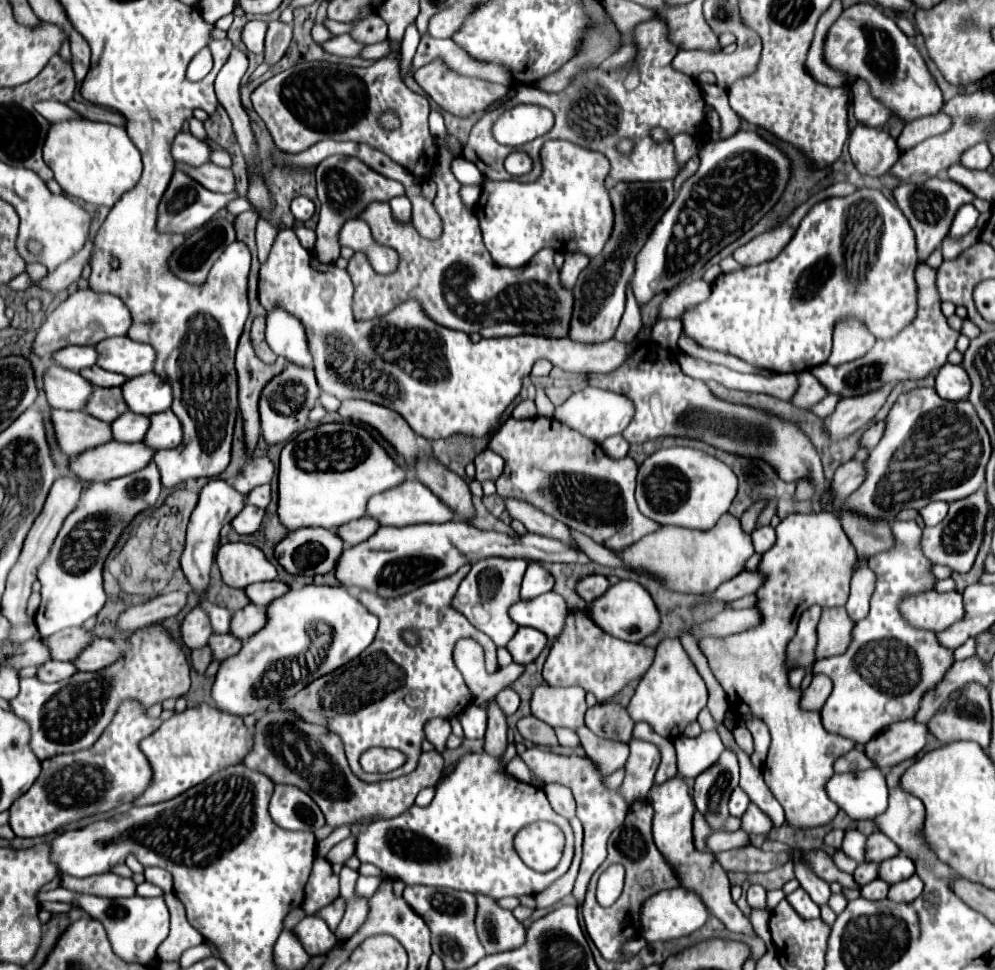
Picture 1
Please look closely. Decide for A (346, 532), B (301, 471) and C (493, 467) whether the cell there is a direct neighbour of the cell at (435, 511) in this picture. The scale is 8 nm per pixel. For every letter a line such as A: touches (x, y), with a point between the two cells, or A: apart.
A: touches (375, 519)
B: touches (383, 492)
C: apart

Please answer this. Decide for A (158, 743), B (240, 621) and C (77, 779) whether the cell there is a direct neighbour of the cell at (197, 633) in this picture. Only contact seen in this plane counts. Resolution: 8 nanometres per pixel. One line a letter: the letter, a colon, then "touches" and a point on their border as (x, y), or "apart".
A: apart
B: apart
C: apart

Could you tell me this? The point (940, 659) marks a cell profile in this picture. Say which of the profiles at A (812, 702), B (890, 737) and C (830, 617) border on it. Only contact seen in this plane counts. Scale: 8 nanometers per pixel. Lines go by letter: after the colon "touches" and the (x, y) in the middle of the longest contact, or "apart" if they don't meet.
A: touches (831, 689)
B: touches (887, 727)
C: touches (842, 652)

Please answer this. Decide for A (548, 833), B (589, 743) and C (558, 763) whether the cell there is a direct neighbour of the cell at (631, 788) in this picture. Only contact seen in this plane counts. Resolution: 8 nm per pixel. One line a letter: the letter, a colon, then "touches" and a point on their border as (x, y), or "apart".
A: apart
B: touches (628, 754)
C: touches (623, 796)

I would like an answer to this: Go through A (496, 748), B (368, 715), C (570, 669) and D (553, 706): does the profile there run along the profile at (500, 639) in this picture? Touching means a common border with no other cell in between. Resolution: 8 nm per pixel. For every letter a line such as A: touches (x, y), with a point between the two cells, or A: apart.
A: apart
B: touches (466, 616)
C: apart
D: apart

